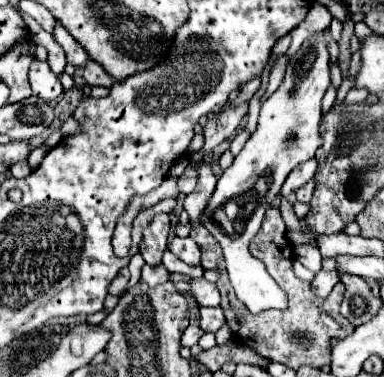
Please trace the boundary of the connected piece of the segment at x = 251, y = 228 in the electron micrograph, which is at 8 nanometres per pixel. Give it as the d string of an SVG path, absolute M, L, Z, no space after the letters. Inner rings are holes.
M323 32L313 34L309 40L303 42L299 52L293 56L291 64L287 66L285 78L277 88L277 92L261 104L259 126L255 134L251 134L245 148L235 156L233 164L217 180L217 188L201 218L201 224L221 244L231 286L237 298L249 308L251 314L269 308L277 308L277 310L287 308L287 294L267 274L263 262L249 254L249 242L257 234L265 210L269 208L271 200L279 194L289 172L297 164L313 158L315 150L319 148L321 100L331 84L329 64L331 60L329 60L327 44L323 40ZM307 52L317 52L315 60L305 74L299 74L297 70L303 70L301 66L307 60Z

